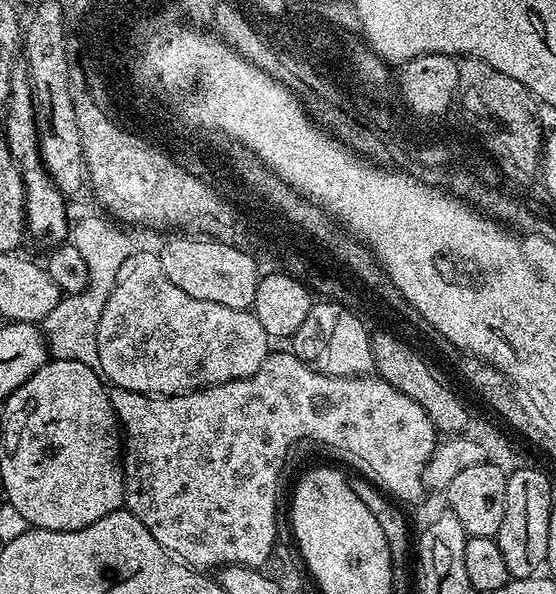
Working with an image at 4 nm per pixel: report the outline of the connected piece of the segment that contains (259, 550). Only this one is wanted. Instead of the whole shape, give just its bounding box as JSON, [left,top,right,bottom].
[109,350,439,569]

